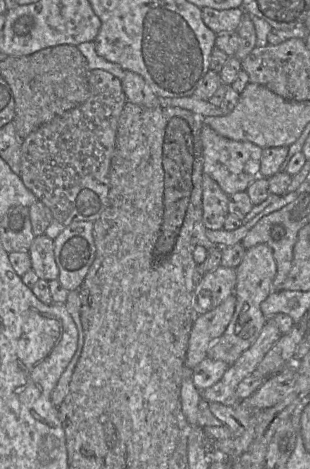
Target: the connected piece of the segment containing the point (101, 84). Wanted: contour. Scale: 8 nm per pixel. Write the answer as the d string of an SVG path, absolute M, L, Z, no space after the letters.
M104 70L89 71L88 91L88 98L84 103L43 124L26 137L21 145L21 180L36 198L50 209L54 220L64 226L75 221L94 222L105 210L119 118L127 102L121 80Z

